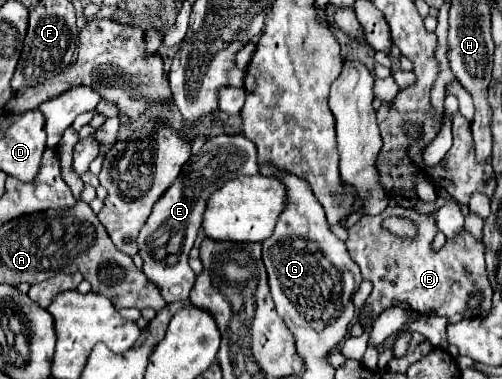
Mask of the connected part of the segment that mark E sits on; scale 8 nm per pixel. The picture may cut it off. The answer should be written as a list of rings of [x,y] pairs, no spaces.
[[[221,134],[205,142],[195,156],[183,166],[175,184],[163,194],[163,198],[153,206],[153,212],[137,236],[139,254],[143,258],[143,272],[151,282],[161,288],[167,302],[189,298],[191,286],[195,284],[195,272],[189,266],[189,252],[197,238],[203,222],[203,210],[207,208],[207,198],[219,190],[227,180],[235,180],[239,174],[253,176],[259,172],[255,158],[255,144],[245,136]]]

